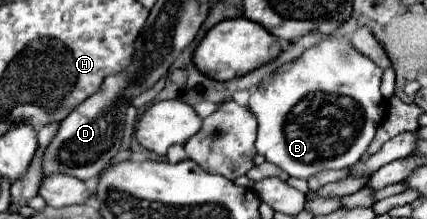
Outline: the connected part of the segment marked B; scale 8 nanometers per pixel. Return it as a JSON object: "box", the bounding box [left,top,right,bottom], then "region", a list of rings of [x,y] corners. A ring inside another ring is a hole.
{"box":[249,38,387,178],"region":[[[325,38],[313,48],[305,50],[291,64],[283,64],[269,80],[263,80],[249,98],[249,110],[257,116],[259,132],[255,148],[269,162],[285,170],[293,178],[309,178],[323,170],[349,168],[369,148],[377,126],[381,126],[387,110],[387,102],[379,92],[383,70],[365,54],[357,52],[349,38]],[[339,96],[353,98],[355,102],[339,102]]]}

